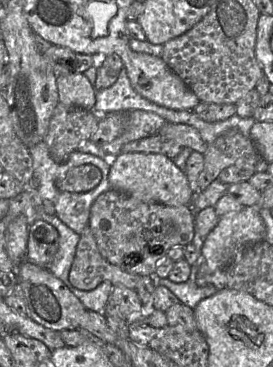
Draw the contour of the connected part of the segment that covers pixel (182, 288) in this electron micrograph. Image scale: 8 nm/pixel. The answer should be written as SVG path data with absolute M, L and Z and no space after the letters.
M200 260L196 264L191 266L191 273L189 279L183 283L174 283L170 281L168 278L157 279L155 278L155 276L153 278L155 279L156 284L163 285L166 288L168 288L172 293L174 293L174 295L179 299L180 303L194 309L198 305L198 303L200 303L200 301L216 294L219 291L213 285L200 287L196 284L196 274L199 266L200 266Z

